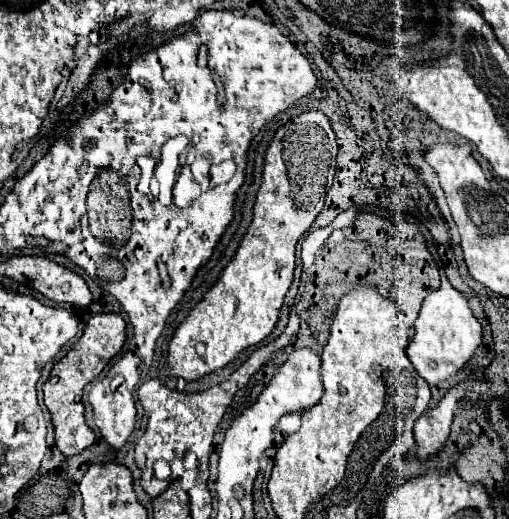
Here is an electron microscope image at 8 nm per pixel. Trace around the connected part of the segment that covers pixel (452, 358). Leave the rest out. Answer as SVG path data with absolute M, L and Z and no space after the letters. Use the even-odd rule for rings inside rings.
M441 275L441 287L429 293L423 301L419 317L415 321L415 335L409 341L407 355L415 371L431 385L455 375L481 345L481 323L469 307L469 299L451 287L445 275Z

